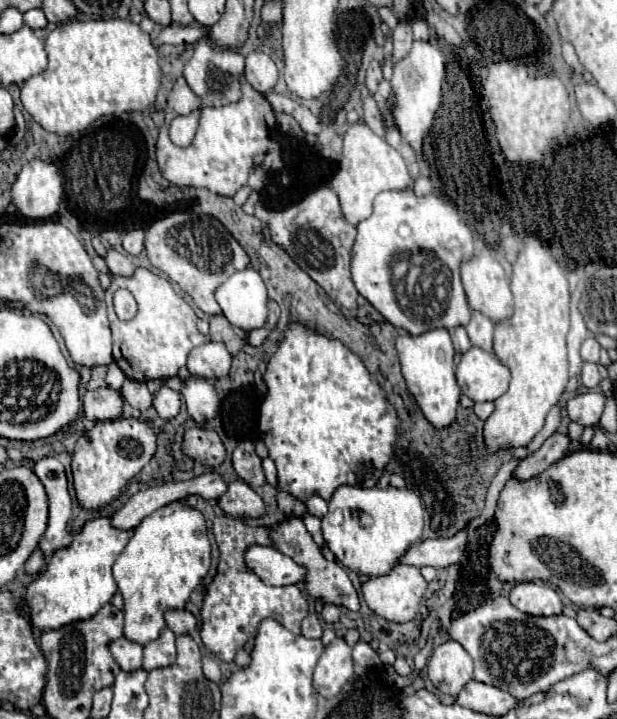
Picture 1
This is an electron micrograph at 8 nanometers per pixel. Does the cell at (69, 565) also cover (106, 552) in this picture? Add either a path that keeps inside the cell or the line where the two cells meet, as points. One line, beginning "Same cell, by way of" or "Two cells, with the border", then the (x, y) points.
Same cell, by way of (88, 560)

